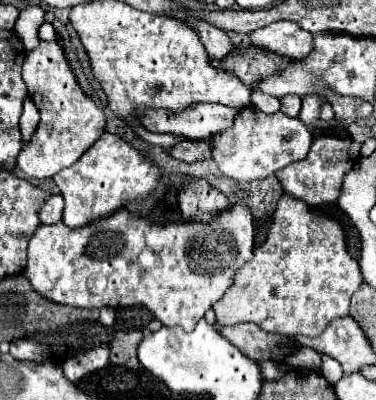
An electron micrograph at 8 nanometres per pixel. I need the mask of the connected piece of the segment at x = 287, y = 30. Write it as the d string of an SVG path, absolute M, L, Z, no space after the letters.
M275 21L267 27L255 29L249 39L253 47L269 49L281 57L305 57L313 49L311 33L293 21Z

